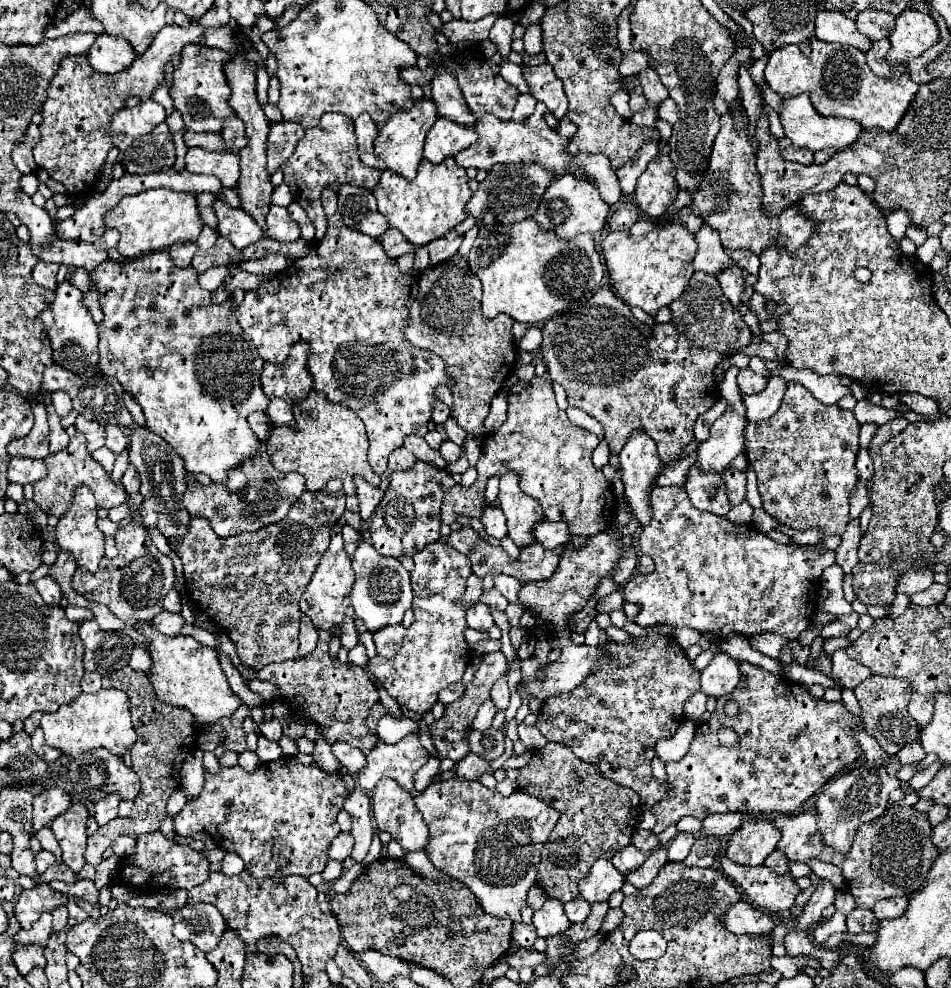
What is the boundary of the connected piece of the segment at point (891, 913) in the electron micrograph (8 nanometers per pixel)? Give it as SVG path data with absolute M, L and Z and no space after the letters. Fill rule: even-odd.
M887 898L875 904L873 912L879 920L883 918L899 918L907 908L907 898Z

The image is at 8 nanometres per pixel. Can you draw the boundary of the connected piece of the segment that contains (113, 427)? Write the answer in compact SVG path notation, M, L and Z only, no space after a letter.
M105 424L105 446L109 448L109 450L113 450L115 454L119 454L121 450L125 450L127 448L127 436L125 436L125 432L117 426L117 424Z

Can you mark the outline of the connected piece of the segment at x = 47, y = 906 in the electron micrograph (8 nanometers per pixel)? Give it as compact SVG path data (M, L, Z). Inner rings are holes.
M47 882L37 884L31 890L23 890L17 904L15 904L15 918L19 920L19 924L29 930L31 924L43 914L43 912L51 912L53 908L67 904L67 896L55 892Z

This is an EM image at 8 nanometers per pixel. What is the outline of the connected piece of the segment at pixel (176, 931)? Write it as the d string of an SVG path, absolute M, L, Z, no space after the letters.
M187 904L177 908L173 918L173 936L179 940L189 940L205 952L219 944L219 938L227 928L225 918L213 904Z

